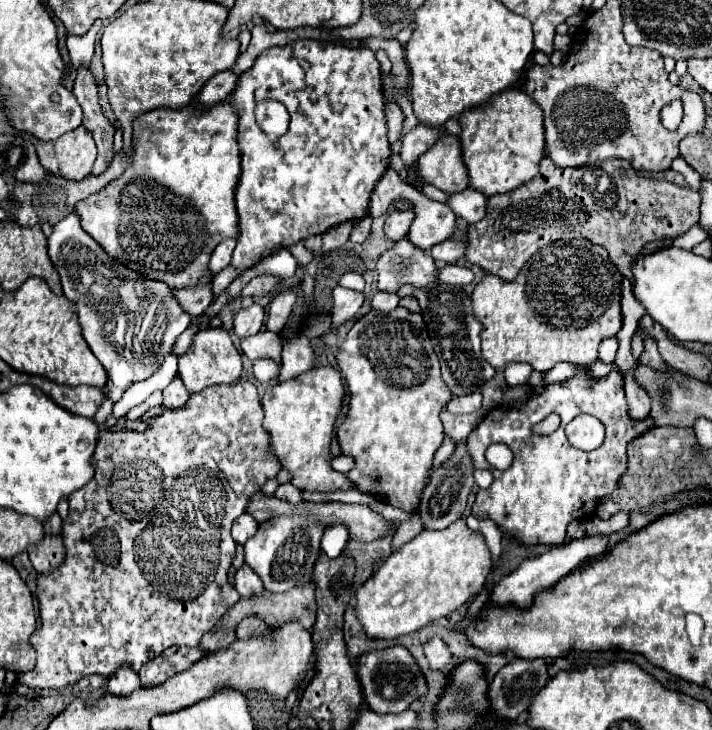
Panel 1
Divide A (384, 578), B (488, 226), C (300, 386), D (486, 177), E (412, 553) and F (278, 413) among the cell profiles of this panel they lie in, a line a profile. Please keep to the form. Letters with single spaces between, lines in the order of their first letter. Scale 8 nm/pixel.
A E
B
C F
D

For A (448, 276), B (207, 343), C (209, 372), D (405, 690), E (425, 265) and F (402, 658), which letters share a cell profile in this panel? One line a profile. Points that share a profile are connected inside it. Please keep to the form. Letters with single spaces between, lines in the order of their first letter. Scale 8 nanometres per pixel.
A
B C
D F
E

